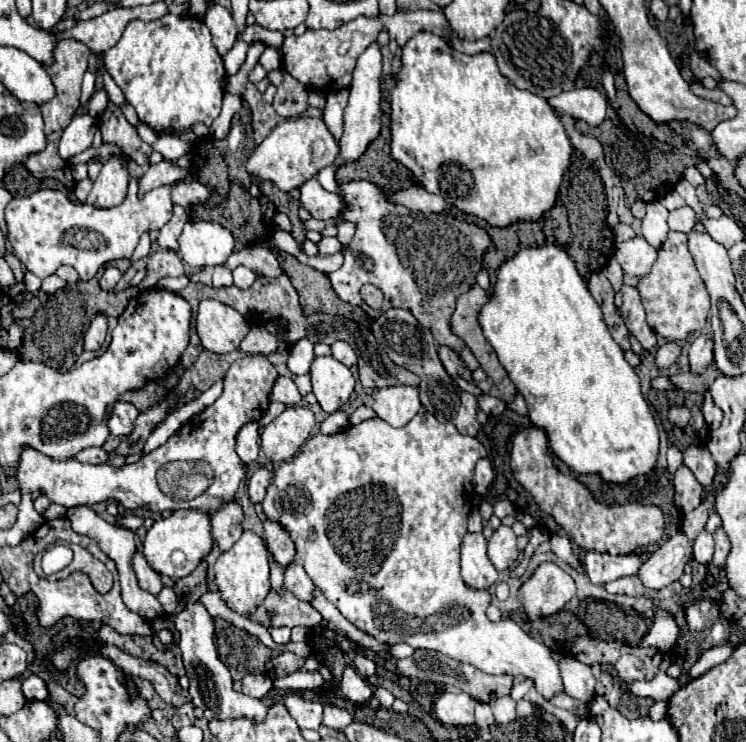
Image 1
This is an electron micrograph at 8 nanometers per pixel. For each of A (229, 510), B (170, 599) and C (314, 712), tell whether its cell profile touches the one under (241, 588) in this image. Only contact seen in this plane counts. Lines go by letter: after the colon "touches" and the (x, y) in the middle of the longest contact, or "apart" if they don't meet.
A: touches (234, 543)
B: apart
C: apart

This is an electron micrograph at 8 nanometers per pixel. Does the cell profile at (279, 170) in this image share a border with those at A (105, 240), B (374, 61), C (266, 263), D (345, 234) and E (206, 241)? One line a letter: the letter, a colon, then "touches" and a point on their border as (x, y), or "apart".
A: apart
B: touches (338, 151)
C: apart
D: apart
E: apart

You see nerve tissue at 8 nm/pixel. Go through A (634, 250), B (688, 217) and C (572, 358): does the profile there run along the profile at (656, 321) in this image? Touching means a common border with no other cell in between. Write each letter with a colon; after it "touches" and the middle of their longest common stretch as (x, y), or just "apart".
A: touches (652, 265)
B: touches (680, 231)
C: apart

